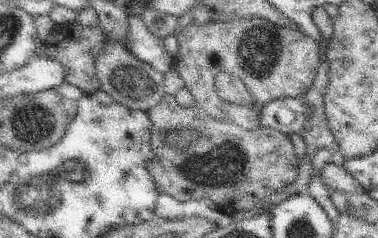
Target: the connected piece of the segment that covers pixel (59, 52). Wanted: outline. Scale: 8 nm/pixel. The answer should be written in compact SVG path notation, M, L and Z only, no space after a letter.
M73 21L55 27L55 30L49 35L47 40L43 42L43 56L51 56L55 60L61 60L67 68L67 80L72 85L75 85L89 95L97 94L102 89L98 69L98 57L104 52L109 35L102 26L83 26L81 22Z

